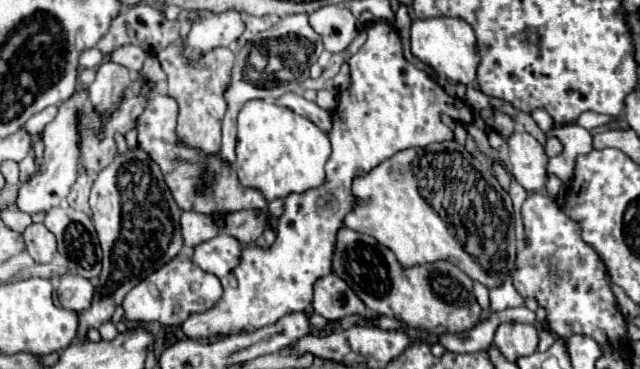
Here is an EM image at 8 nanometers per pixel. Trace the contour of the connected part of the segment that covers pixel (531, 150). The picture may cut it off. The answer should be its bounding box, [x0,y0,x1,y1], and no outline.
[507,131,547,191]

